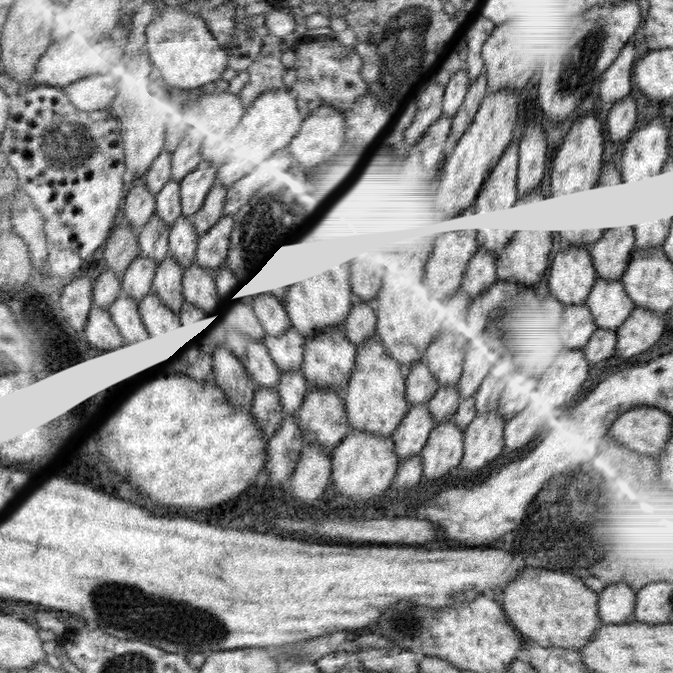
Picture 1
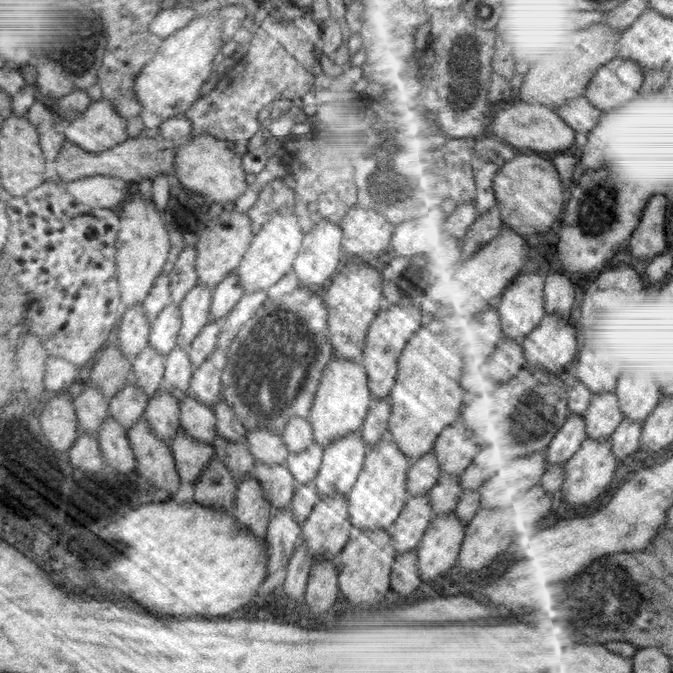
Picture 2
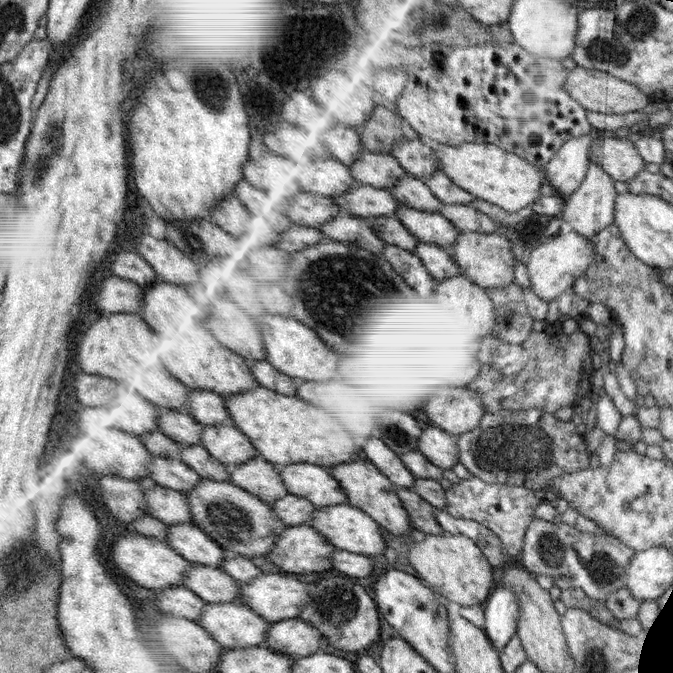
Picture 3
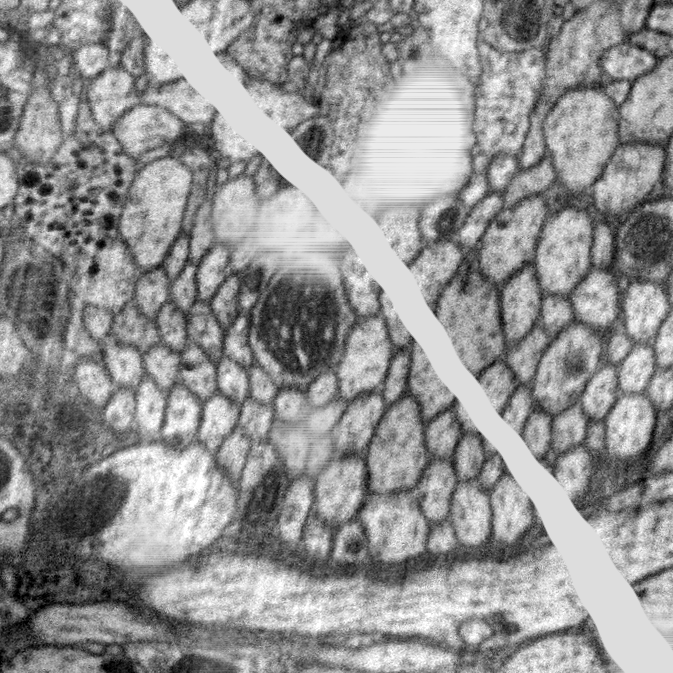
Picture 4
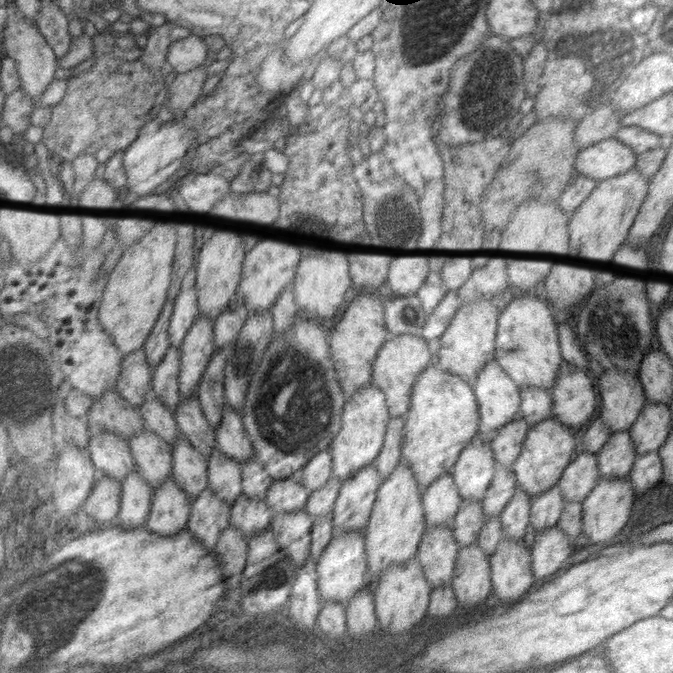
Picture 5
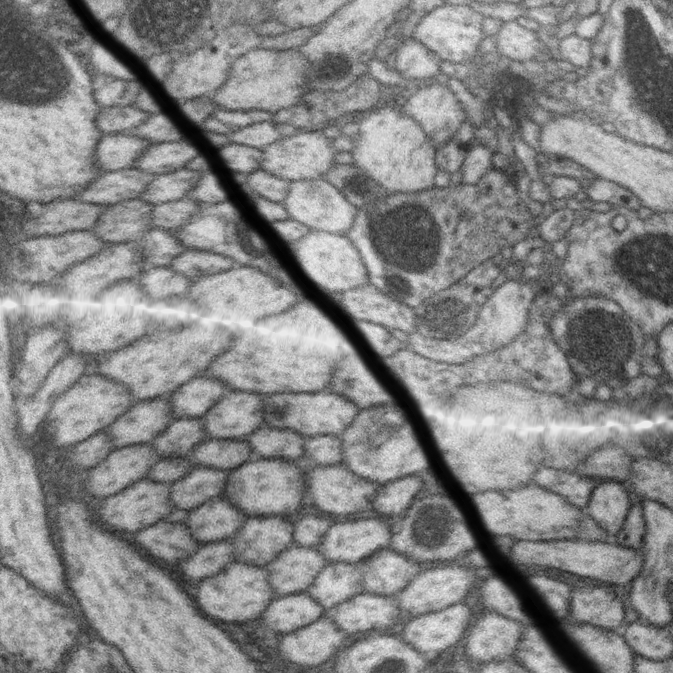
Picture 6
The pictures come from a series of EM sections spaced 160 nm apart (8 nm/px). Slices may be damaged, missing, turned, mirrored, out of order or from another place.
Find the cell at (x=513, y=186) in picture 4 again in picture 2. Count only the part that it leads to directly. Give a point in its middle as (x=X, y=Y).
(x=487, y=226)

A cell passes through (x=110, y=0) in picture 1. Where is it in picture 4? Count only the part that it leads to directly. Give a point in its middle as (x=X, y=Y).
(x=110, y=95)

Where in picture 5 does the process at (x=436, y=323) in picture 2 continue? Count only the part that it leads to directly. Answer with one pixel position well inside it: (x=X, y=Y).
(x=442, y=415)

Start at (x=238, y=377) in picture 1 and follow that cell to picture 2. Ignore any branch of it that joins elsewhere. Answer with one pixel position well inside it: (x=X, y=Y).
(x=252, y=510)

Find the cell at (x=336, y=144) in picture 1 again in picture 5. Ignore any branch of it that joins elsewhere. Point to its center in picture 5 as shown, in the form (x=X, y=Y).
(x=319, y=285)

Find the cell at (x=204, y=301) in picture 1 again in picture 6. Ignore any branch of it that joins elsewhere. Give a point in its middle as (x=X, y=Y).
(x=162, y=188)

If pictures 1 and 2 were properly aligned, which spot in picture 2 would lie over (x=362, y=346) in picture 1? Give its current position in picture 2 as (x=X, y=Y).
(x=376, y=427)

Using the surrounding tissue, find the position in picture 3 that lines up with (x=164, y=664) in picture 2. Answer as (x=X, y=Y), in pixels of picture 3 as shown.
(x=90, y=125)

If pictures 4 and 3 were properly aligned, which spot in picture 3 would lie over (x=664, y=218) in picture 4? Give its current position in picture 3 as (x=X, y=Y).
(x=347, y=620)

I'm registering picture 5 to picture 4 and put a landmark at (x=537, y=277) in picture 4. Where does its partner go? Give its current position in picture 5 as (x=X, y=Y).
(x=506, y=354)

